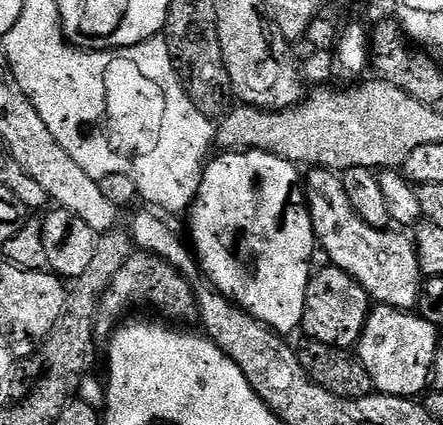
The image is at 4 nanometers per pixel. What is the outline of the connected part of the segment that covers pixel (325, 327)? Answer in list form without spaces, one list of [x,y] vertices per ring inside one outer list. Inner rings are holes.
[[[325,268],[319,273],[317,270],[308,283],[308,295],[304,299],[304,319],[300,326],[301,332],[306,332],[305,336],[311,341],[328,343],[337,349],[353,350],[361,339],[366,326],[366,320],[372,308],[371,299],[364,291],[364,287],[360,287],[360,283],[356,283],[356,279],[352,279],[352,275],[348,275],[343,269]]]

